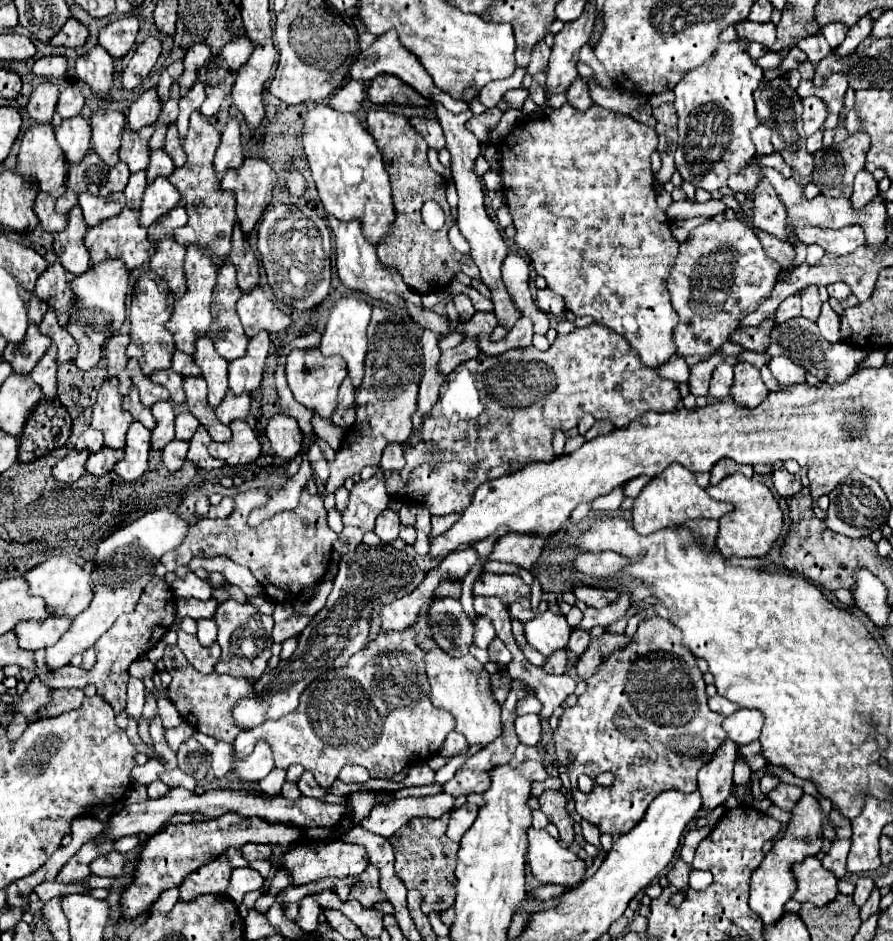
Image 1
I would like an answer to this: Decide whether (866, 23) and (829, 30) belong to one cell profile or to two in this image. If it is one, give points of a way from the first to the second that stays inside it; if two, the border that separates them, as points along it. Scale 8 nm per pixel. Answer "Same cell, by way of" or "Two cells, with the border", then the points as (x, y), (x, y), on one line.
Two cells, with the border (832, 51), (837, 46), (840, 46), (841, 42), (844, 42), (847, 32), (849, 31), (849, 28)

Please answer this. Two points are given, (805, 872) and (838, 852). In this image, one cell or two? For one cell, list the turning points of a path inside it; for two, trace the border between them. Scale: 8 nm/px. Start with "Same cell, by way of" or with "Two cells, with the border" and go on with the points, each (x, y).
Two cells, with the border (821, 861), (822, 865), (826, 869), (829, 869), (832, 873), (834, 873), (834, 875), (839, 880)

